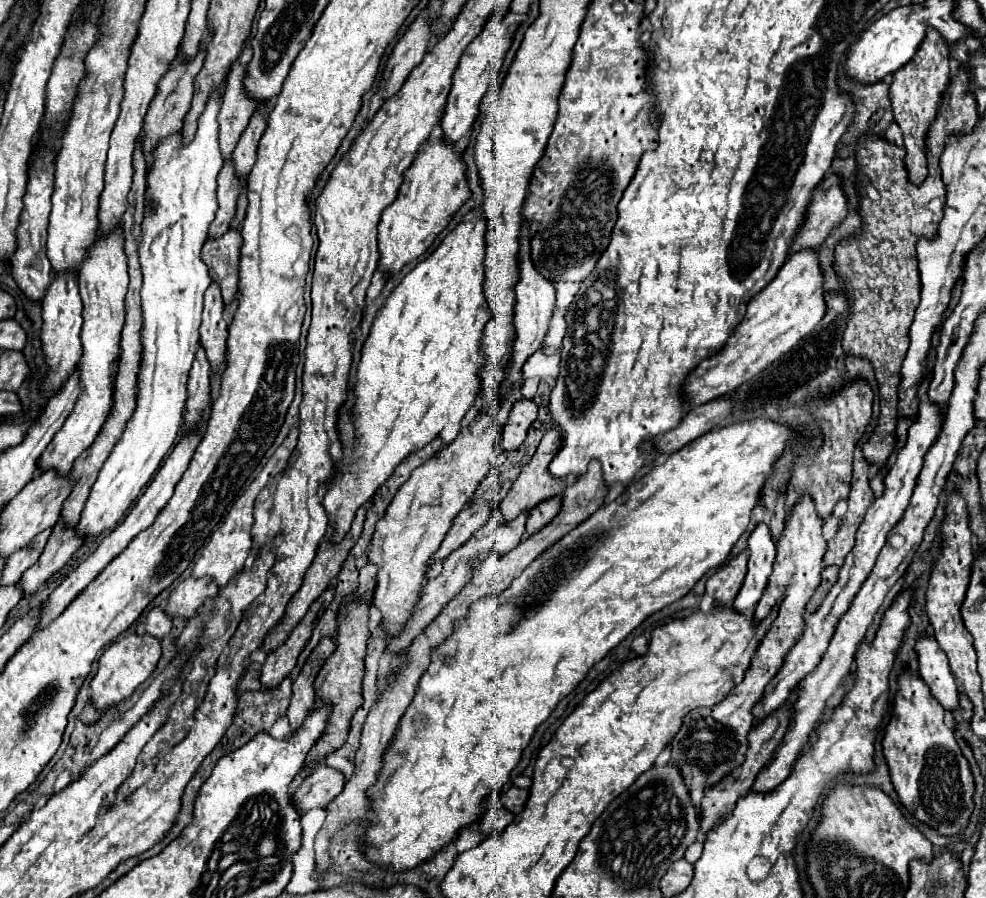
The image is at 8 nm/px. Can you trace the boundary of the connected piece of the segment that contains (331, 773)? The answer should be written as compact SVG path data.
M318 767L312 775L308 775L302 785L294 791L292 799L300 813L310 809L324 809L332 799L336 799L344 789L346 777L332 767Z

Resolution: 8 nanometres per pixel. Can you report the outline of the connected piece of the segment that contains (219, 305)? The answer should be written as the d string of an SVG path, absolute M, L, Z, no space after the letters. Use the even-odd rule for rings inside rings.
M212 285L204 293L204 311L200 327L200 343L206 349L212 371L218 369L226 359L226 339L228 339L228 321L224 319L224 301L220 295L220 285Z

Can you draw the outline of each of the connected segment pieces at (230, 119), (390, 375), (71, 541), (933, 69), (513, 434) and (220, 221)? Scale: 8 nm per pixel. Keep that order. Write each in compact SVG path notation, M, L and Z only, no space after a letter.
M236 59L226 75L222 109L218 115L220 151L222 151L224 159L228 159L232 155L242 131L248 125L248 119L254 113L252 101L248 101L248 97L244 97L244 73L246 71L248 71L248 65L244 65Z
M470 219L460 221L442 243L420 261L402 283L390 293L386 305L378 311L372 331L362 347L362 359L356 373L356 401L354 401L354 423L356 423L356 451L348 471L336 475L328 493L324 495L324 509L332 517L336 531L334 539L340 541L350 529L354 513L362 507L380 485L392 475L396 465L412 451L424 447L440 435L444 425L460 423L466 413L474 407L480 395L480 371L484 369L482 339L490 319L488 301L484 293L486 269L486 221Z
M58 521L48 545L44 549L44 553L40 555L40 559L24 573L24 577L18 581L18 587L22 589L24 595L32 595L36 593L54 573L58 573L68 559L74 555L76 549L80 549L82 541L76 533L72 533L74 529L64 529L64 523Z
M928 29L926 39L922 41L920 49L916 51L916 57L904 65L904 69L898 69L892 77L890 85L890 101L894 111L894 121L900 125L904 133L904 149L906 149L906 169L910 175L910 181L914 185L920 185L928 175L928 163L926 163L926 135L932 127L938 109L942 105L942 97L946 93L946 87L950 85L952 73L950 73L950 47L944 43L940 33L934 29Z
M520 399L514 403L514 407L510 409L510 415L506 419L504 425L504 437L502 437L502 449L510 451L522 445L522 441L526 439L528 427L534 423L534 419L538 417L538 407L534 401L528 399Z
M232 159L224 163L218 175L218 213L210 225L210 237L220 237L230 229L230 221L236 215L236 197L240 195L240 185L236 185L236 173L232 173Z

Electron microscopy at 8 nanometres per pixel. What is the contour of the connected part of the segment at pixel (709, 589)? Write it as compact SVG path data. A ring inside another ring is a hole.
M740 553L732 557L726 565L722 565L706 581L706 595L710 595L716 601L716 605L724 605L724 607L732 605L746 577L746 563L748 563L748 555Z

